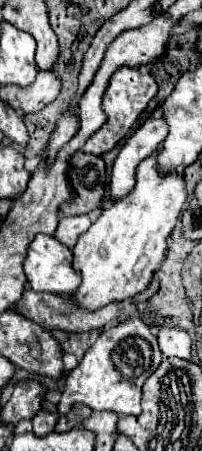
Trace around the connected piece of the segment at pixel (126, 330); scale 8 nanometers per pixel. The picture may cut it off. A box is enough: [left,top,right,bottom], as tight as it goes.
[57,318,161,416]

